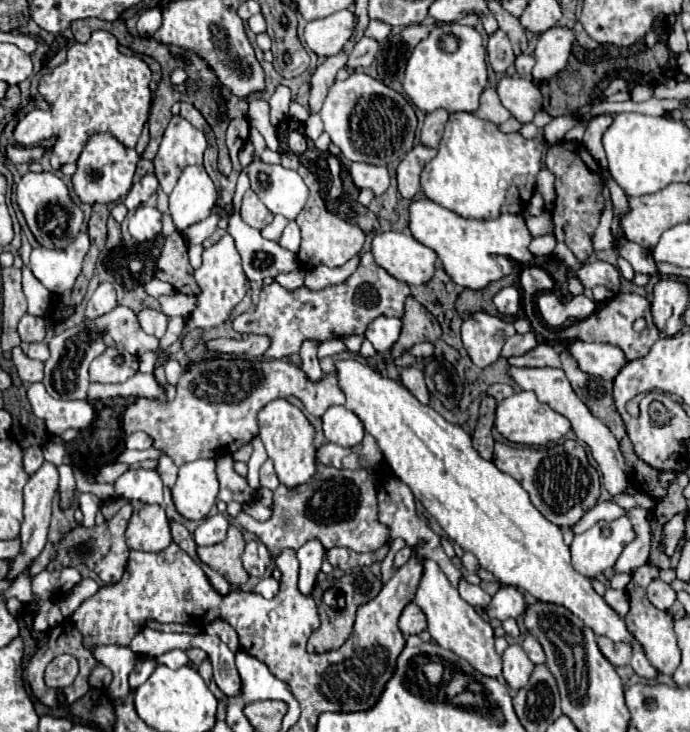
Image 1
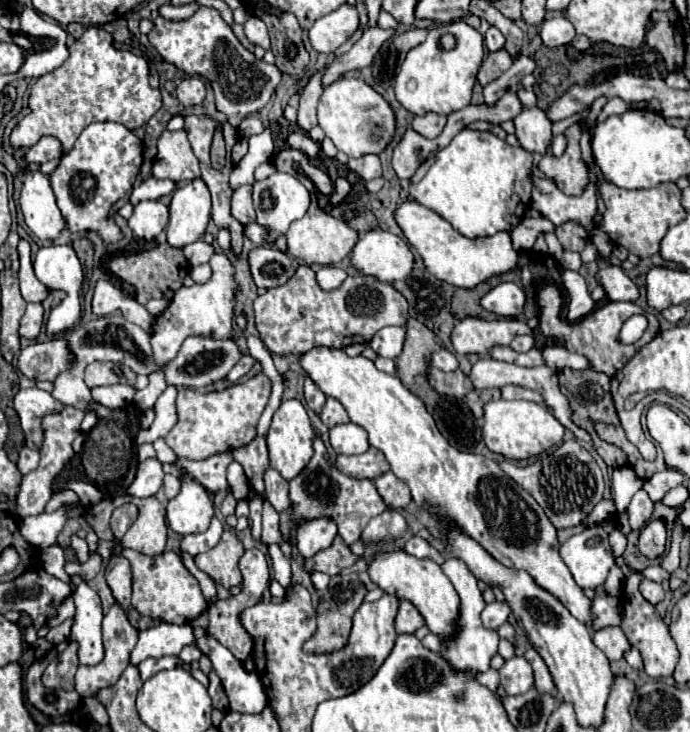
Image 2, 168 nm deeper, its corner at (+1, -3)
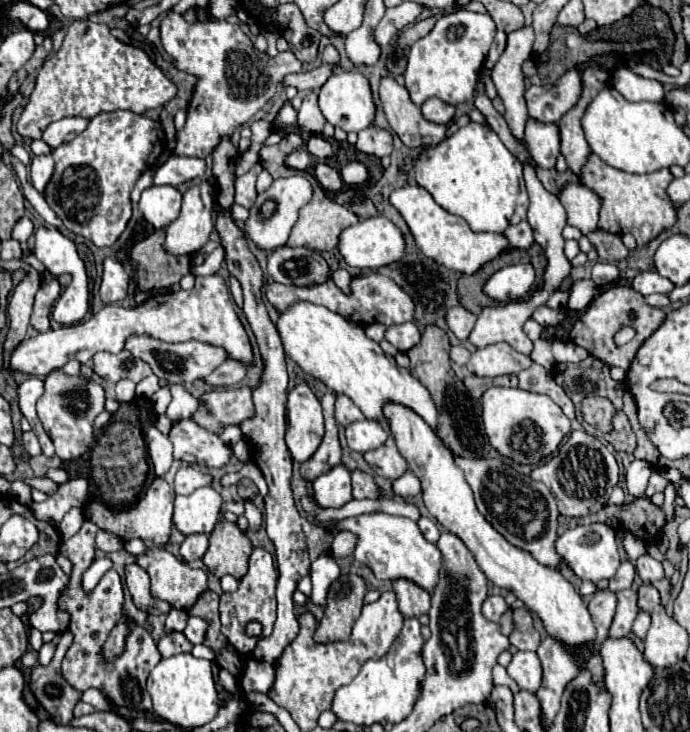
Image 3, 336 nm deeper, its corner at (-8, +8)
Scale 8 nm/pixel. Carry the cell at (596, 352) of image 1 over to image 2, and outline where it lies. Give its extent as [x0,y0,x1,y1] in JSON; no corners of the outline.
[543,345,593,371]

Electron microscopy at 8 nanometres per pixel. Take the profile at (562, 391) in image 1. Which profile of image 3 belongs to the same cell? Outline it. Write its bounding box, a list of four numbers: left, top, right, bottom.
[466,344,532,376]

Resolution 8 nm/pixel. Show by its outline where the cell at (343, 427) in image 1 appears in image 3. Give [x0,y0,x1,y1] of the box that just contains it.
[346,420,388,452]

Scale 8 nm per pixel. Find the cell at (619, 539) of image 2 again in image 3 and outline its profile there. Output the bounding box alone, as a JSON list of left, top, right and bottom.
[608,562,636,592]

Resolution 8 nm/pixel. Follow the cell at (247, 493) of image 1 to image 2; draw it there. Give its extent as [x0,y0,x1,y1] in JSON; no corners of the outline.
[177,453,233,495]

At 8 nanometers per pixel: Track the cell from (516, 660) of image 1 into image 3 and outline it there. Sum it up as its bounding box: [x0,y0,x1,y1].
[506,652,542,692]

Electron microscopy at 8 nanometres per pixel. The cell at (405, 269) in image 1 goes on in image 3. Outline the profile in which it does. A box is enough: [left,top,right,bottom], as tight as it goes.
[338,216,404,270]

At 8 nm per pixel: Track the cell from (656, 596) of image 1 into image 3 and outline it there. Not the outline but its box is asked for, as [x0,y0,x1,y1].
[634,554,664,584]

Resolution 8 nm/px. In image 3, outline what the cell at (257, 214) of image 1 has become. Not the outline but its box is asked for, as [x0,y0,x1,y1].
[234,164,262,208]

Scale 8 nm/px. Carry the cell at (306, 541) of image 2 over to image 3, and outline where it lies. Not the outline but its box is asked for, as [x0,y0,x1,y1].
[312,464,352,508]

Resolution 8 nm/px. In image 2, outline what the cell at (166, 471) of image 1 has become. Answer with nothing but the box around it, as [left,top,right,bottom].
[163,475,181,499]

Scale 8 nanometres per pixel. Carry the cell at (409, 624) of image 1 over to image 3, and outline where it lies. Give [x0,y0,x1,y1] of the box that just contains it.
[392,578,430,616]

